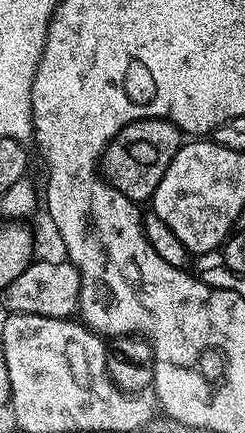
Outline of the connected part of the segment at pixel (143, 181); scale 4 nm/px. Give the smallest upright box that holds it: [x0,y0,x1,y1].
[100,118,183,204]

